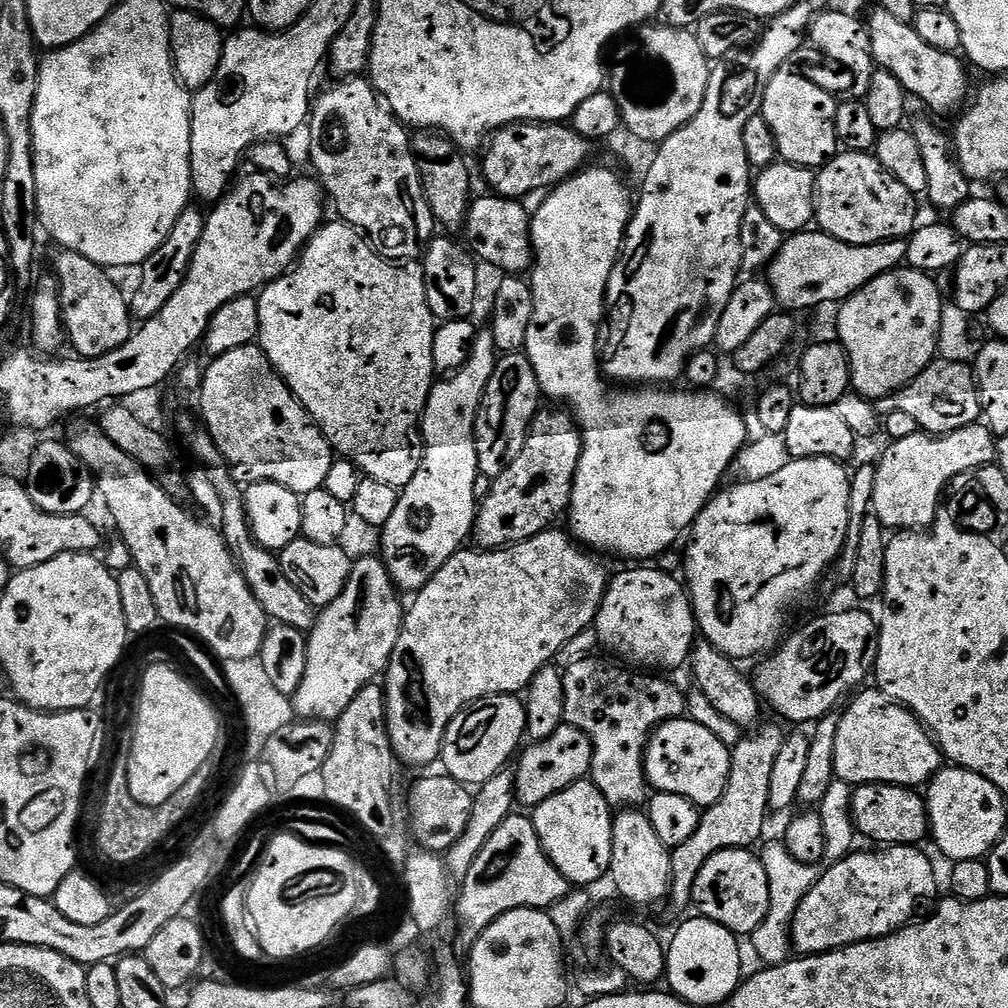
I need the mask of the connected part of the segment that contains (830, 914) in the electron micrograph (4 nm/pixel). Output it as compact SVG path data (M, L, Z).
M894 844L887 850L872 850L876 852L859 852L859 850L853 851L847 855L843 860L838 860L836 863L829 863L826 870L823 869L819 873L816 881L814 882L812 889L801 900L801 904L798 906L796 913L793 916L791 927L791 947L795 949L797 953L805 956L816 956L819 952L833 952L835 948L845 948L851 944L857 944L863 940L880 940L883 936L889 936L892 932L897 932L900 928L903 928L905 924L913 923L914 917L912 916L916 912L916 903L919 900L928 900L936 892L936 868L932 865L932 860L926 853L920 852L919 847L910 844Z

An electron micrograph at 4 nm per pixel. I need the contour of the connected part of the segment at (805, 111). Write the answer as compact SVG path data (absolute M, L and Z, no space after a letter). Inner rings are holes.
M785 66L770 78L764 91L762 115L776 139L776 150L781 161L803 168L819 170L837 155L838 141L834 130L837 97L832 97L820 84L808 76Z

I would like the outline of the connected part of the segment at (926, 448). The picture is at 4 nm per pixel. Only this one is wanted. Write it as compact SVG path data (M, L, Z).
M984 422L959 428L945 436L934 436L931 432L917 430L910 434L910 438L891 441L884 457L876 464L871 511L888 530L931 528L942 504L940 495L957 478L975 473L977 468L995 465L997 443L997 433Z

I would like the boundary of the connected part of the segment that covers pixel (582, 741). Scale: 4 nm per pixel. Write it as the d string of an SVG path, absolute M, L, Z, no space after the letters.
M561 724L558 730L554 730L554 734L550 734L550 738L537 740L527 746L529 748L525 747L519 753L514 764L516 798L521 805L535 806L546 802L546 798L566 790L575 780L585 779L592 771L590 738L586 738L586 734L582 734L582 730L569 724Z

